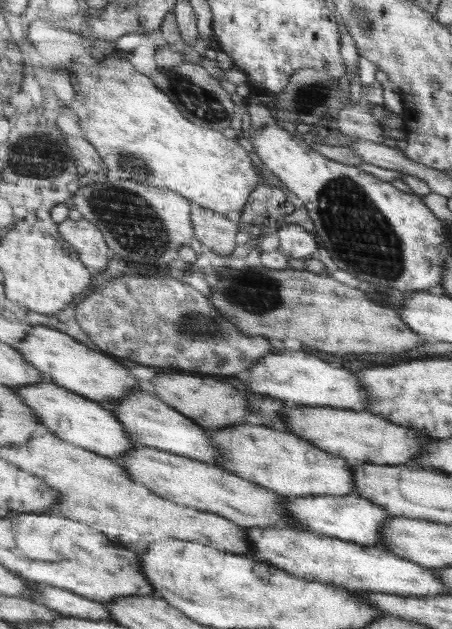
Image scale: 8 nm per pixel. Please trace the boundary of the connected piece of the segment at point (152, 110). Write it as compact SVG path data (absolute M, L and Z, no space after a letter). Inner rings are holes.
M126 58L101 60L91 67L72 64L78 78L75 92L86 98L74 98L65 108L76 112L86 140L98 151L107 169L118 170L121 180L180 192L191 204L218 214L241 214L261 180L249 152L235 138L228 140L218 130L193 123L164 91L154 86L151 78L136 72Z

